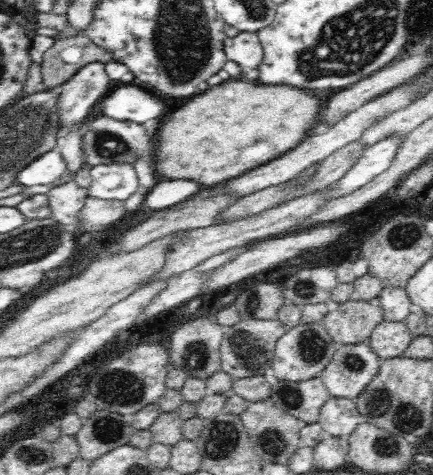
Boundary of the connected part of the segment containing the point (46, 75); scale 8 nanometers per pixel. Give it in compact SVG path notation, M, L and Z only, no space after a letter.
M84 34L61 40L56 38L43 54L40 64L42 80L47 88L57 90L83 66L94 62L106 64L110 60L110 52L96 46Z

